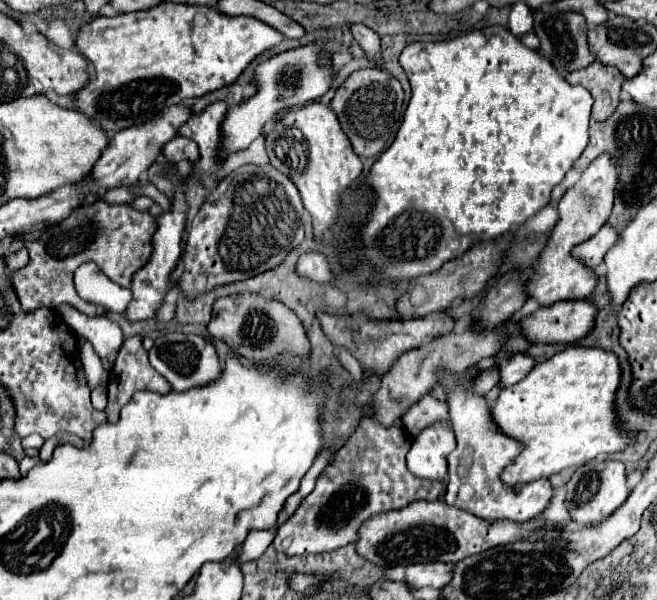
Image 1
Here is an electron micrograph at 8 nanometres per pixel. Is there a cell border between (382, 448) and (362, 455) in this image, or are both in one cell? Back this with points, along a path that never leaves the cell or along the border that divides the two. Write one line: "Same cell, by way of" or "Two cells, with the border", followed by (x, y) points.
Same cell, by way of (374, 455)

